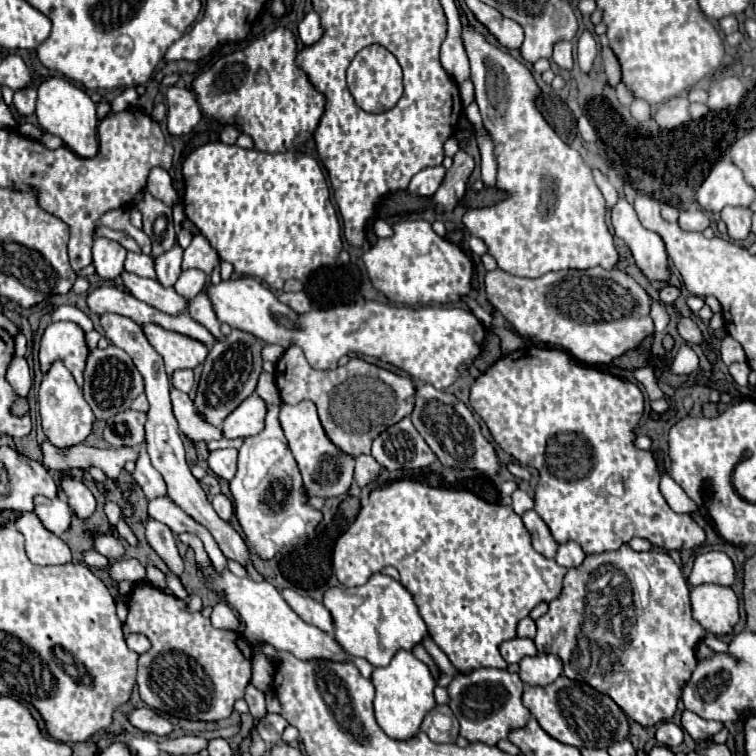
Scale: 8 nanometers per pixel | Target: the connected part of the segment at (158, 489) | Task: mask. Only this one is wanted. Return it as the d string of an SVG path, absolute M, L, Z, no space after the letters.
M143 441L141 444L140 459L136 461L136 471L132 473L132 477L134 477L136 483L142 487L144 495L146 495L148 499L154 499L154 497L160 497L162 493L166 493L166 481L164 481L162 475L152 467L146 449L146 441Z

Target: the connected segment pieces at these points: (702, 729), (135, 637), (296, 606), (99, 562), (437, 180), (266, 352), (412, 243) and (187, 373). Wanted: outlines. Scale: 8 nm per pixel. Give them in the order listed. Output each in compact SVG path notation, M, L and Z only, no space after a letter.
M684 711L684 713L682 713L682 727L690 733L690 737L692 737L698 745L710 747L712 743L704 743L704 739L706 739L708 735L718 733L724 725L718 723L718 721L706 721L706 719L698 717L698 715L692 713L692 711Z
M130 633L126 639L126 643L136 653L146 653L150 649L150 639L146 635L142 635L142 633Z
M284 589L282 597L286 599L286 603L296 611L296 615L300 619L304 619L306 623L322 629L324 633L332 635L334 633L334 625L330 621L330 613L326 613L326 607L318 601L314 601L312 597L302 597L292 589Z
M88 550L84 553L84 562L88 565L88 567L92 567L99 569L105 569L109 565L109 561L106 557L99 554L96 551Z
M440 165L440 167L428 167L428 169L422 169L420 173L416 173L410 181L410 187L408 187L408 193L412 195L420 195L420 197L430 197L438 191L442 179L444 179L444 173L446 169Z
M264 345L264 347L262 347L262 361L272 361L272 363L276 363L282 353L284 353L284 349L282 349L280 345Z
M400 221L390 239L378 243L362 255L372 285L392 303L400 305L444 305L468 295L472 281L472 263L466 253L432 231L426 221Z
M182 369L182 371L176 371L172 375L172 385L176 389L182 389L186 393L190 393L192 385L194 385L194 371L192 369Z

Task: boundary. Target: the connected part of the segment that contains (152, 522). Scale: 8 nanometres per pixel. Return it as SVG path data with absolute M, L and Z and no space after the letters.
M148 517L148 521L146 521L146 539L148 539L150 547L162 557L162 561L170 569L170 575L166 575L168 589L176 597L186 597L188 593L186 593L184 585L180 585L180 575L184 571L184 565L182 565L180 553L176 549L176 539L174 539L174 533L170 531L170 527L156 521L156 519L152 519L152 517Z

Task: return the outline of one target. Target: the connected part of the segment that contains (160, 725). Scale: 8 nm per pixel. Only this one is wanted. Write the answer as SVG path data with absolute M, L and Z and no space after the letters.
M142 707L142 709L136 709L134 713L130 713L130 721L140 731L154 733L154 735L160 735L160 737L170 735L172 729L174 729L174 725L168 719L160 717L156 711L152 711L148 707Z

